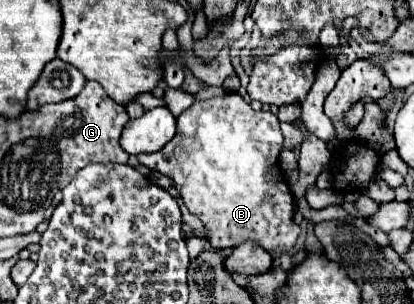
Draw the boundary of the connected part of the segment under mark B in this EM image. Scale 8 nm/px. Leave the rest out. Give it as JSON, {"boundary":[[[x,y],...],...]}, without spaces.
{"boundary":[[[227,93],[223,97],[211,97],[211,99],[205,99],[205,101],[195,101],[187,111],[183,111],[177,119],[177,133],[175,137],[157,153],[151,153],[151,155],[139,155],[139,163],[153,169],[153,171],[159,171],[161,175],[167,175],[171,181],[173,181],[173,187],[179,191],[185,207],[189,209],[189,213],[197,215],[205,229],[209,231],[209,243],[215,247],[215,249],[225,249],[225,247],[235,247],[243,241],[253,241],[257,243],[259,247],[263,247],[267,253],[271,253],[273,259],[277,259],[281,253],[287,253],[295,241],[297,241],[297,235],[299,235],[299,225],[295,223],[293,215],[295,215],[295,201],[293,201],[293,195],[291,195],[291,189],[289,189],[289,183],[287,179],[283,179],[283,173],[277,165],[279,161],[279,153],[281,153],[281,147],[283,147],[283,135],[281,135],[281,129],[279,129],[279,119],[271,113],[271,111],[253,111],[253,107],[239,95],[239,93]]]}

